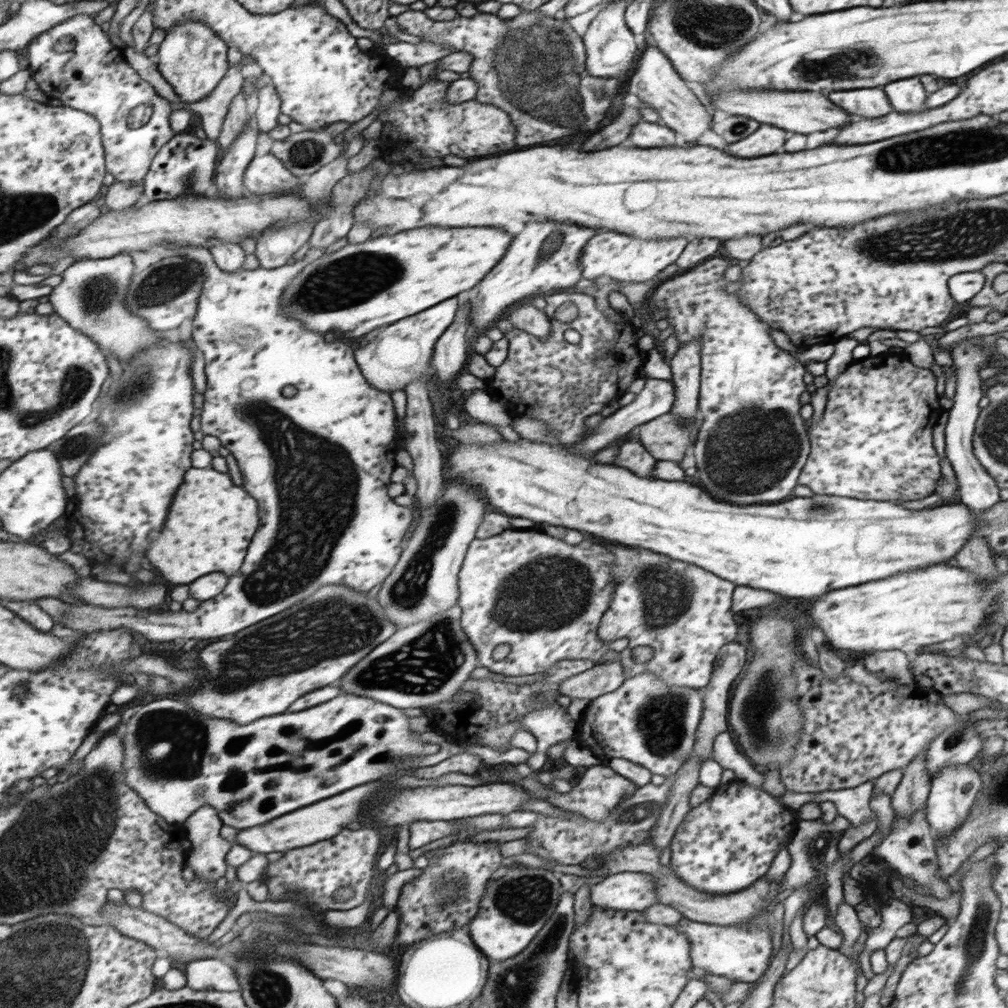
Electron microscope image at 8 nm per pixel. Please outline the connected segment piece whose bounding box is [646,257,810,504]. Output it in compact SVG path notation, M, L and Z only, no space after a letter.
M714 257L708 259L706 262L699 264L692 268L692 270L686 270L686 272L678 273L670 280L666 280L664 284L660 284L656 290L650 292L648 296L648 306L646 310L648 315L653 315L659 310L668 311L668 316L665 318L668 320L669 325L674 325L674 332L678 339L678 346L686 345L690 343L692 339L702 340L702 346L700 346L700 388L699 388L699 400L697 410L700 412L700 420L698 426L698 434L694 442L694 456L696 460L695 467L697 472L694 478L702 484L702 487L706 488L706 491L710 492L710 496L715 499L726 500L727 503L740 502L740 504L756 504L756 502L781 502L784 498L792 496L792 492L796 492L796 486L799 484L800 470L802 466L806 464L806 458L810 454L810 442L808 442L808 434L806 434L806 422L798 416L800 414L800 404L798 402L798 396L805 394L804 380L802 380L802 374L804 374L804 366L794 360L788 351L780 349L770 334L766 330L766 322L762 322L753 310L745 304L744 301L736 300L732 298L732 294L726 294L722 288L726 286L726 282L722 280L722 274L724 270L728 268L728 262L725 259Z

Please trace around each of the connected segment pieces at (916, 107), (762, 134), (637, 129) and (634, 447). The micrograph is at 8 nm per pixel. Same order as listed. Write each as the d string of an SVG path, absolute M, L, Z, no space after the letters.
M918 78L914 80L898 80L898 84L886 84L886 94L890 104L894 106L896 112L918 112L926 110L924 102L928 98L924 86L920 84Z
M762 124L750 136L728 143L724 152L730 152L730 156L742 156L742 158L768 156L784 146L784 134L786 133L782 128Z
M644 120L632 126L628 138L632 138L632 142L638 148L662 148L662 146L674 146L677 142L676 132L670 127Z
M637 437L624 442L613 460L615 465L630 469L638 476L654 477L658 460L649 452Z

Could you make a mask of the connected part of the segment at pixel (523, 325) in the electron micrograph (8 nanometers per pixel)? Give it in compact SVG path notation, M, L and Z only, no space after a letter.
M532 302L530 304L522 304L517 310L510 312L507 319L514 324L514 327L540 339L548 339L550 331L553 330L552 321L544 310L536 308Z

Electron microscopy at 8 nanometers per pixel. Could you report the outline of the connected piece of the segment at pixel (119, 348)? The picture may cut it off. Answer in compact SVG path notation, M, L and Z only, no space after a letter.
M123 252L112 258L77 260L62 274L63 282L54 288L49 301L55 312L93 337L106 354L118 354L122 360L130 360L142 348L162 341L160 336L154 334L150 320L132 314L130 306L126 306L126 297L136 275L134 272L136 266L130 253Z

